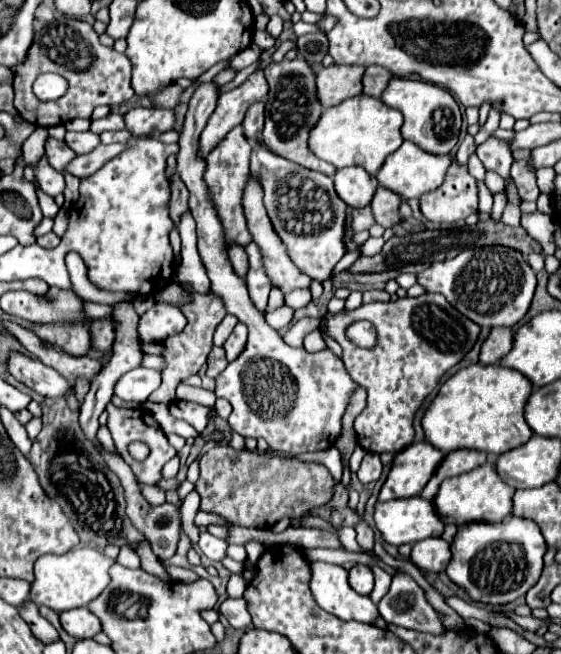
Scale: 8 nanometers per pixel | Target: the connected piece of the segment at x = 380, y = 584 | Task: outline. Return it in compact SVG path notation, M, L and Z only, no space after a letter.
M373 565L371 569L373 569L373 575L375 575L375 589L373 589L373 593L369 597L373 599L373 603L379 603L381 597L389 591L391 575L383 567L379 567L379 565Z

